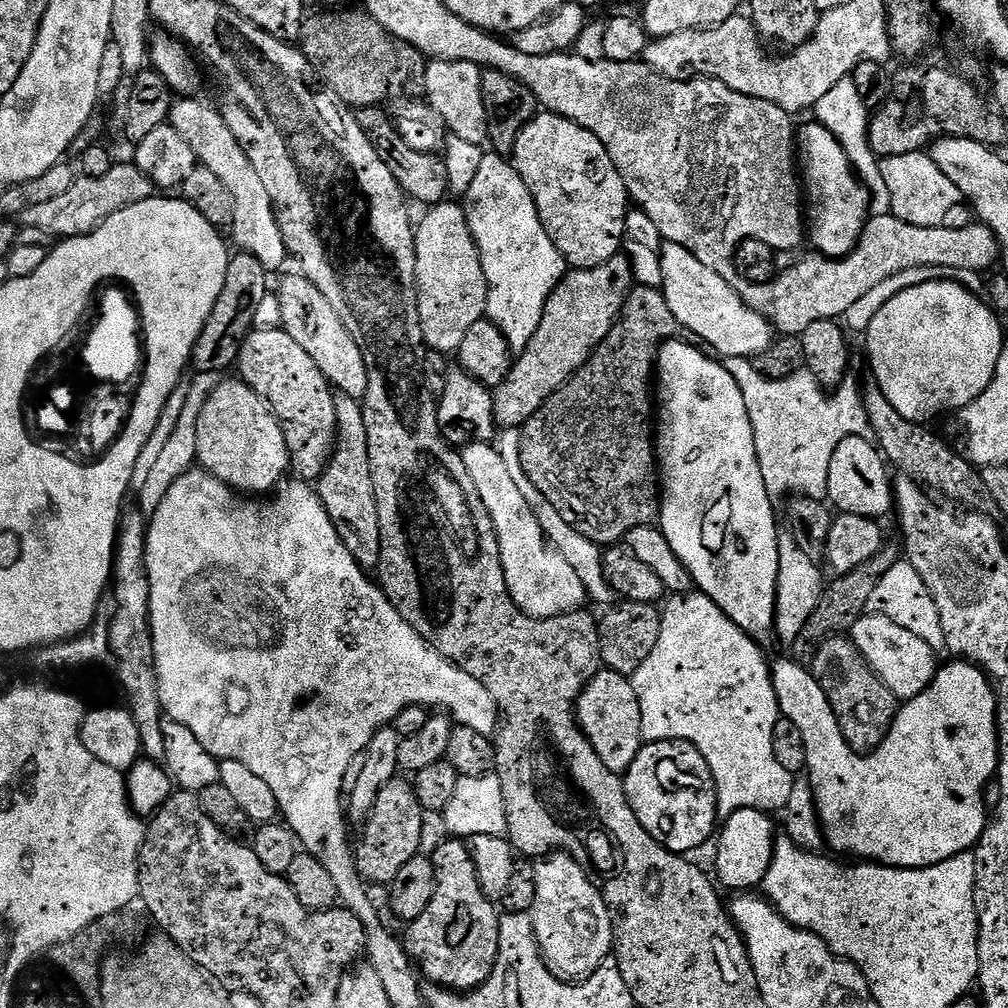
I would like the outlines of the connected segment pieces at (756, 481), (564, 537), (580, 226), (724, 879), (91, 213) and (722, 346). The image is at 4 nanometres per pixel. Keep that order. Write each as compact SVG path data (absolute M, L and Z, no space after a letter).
M673 338L664 341L656 354L654 380L657 385L660 383L660 404L658 400L654 447L662 481L658 527L666 542L670 542L670 550L678 554L682 566L692 575L693 585L709 596L746 635L761 638L771 633L776 623L780 541L776 512L772 509L774 500L768 494L766 482L762 482L746 398L742 398L742 390L730 370L704 352Z
M503 429L498 436L498 447L502 454L502 460L506 465L506 470L509 471L510 478L517 483L518 490L526 498L526 502L529 502L532 508L534 508L539 525L542 526L551 547L562 554L566 562L569 562L570 566L574 567L574 574L581 579L583 588L586 589L588 597L592 602L604 604L603 606L613 605L618 597L616 591L606 582L605 571L602 570L603 549L601 545L598 546L588 537L578 533L560 514L561 509L557 505L551 504L541 491L530 482L530 478L526 477L526 472L522 470L521 464L519 429Z
M541 111L517 132L520 133L516 136L510 160L529 188L537 204L542 226L564 256L566 264L572 268L593 268L621 255L620 243L626 240L630 200L622 191L621 181L613 169L606 146L602 146L602 142L598 142L590 130L553 112Z
M745 807L740 811L736 811L734 814L728 816L724 821L723 824L721 825L721 828L719 829L718 832L718 837L716 840L716 843L718 842L718 846L716 848L716 872L714 871L717 883L723 888L732 888L734 889L734 892L744 892L753 888L750 888L754 885L756 887L758 885L761 885L764 880L765 872L769 868L769 862L772 860L772 854L773 854L773 846L776 841L776 833L774 834L774 828L772 826L771 820L767 817L769 816L763 809L757 809L757 808L750 808L750 807Z
M113 163L110 174L102 178L86 178L80 176L58 198L50 202L42 202L38 206L30 206L20 213L18 220L25 228L46 230L53 238L67 238L69 236L85 236L98 226L102 226L118 210L126 210L143 200L151 200L154 195L154 185L150 177L142 174L142 170L135 163Z
M665 243L658 253L658 259L660 259L660 281L658 284L662 289L662 298L670 306L674 318L685 333L687 331L693 332L698 339L705 340L709 344L707 347L713 353L721 352L721 354L716 354L724 358L730 356L753 358L772 345L774 334L772 334L771 326L768 325L767 318L762 313L755 312L736 293L737 289L725 282L718 274L714 274L714 270L710 270L710 266L702 266L702 262L698 262L698 258L694 258L694 254L690 254L690 250L677 244Z

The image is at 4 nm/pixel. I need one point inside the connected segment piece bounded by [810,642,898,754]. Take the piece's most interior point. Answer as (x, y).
(865, 708)

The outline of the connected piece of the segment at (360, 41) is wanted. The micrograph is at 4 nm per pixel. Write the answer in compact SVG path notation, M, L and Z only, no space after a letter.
M359 11L324 12L321 16L309 15L305 19L298 47L311 62L316 75L343 104L353 110L384 106L387 105L387 100L403 102L423 97L428 69L426 57L414 46L390 35L367 11Z

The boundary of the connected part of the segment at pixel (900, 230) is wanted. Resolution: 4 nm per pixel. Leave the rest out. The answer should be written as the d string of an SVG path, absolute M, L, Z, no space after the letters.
M885 214L885 216L873 215L867 220L850 254L839 258L819 254L811 255L802 257L797 264L792 264L785 272L783 269L777 274L770 284L761 284L758 288L758 292L762 295L773 296L776 299L776 316L788 327L787 331L795 337L803 334L804 328L811 326L813 322L843 318L846 310L850 310L850 306L854 306L858 298L863 298L867 292L874 290L874 286L886 282L886 278L899 272L906 272L911 267L954 267L955 270L972 270L984 274L987 273L987 268L995 266L996 259L1001 259L1002 253L994 233L979 222L969 222L961 228L946 228L911 224L905 220L899 220L894 215Z

